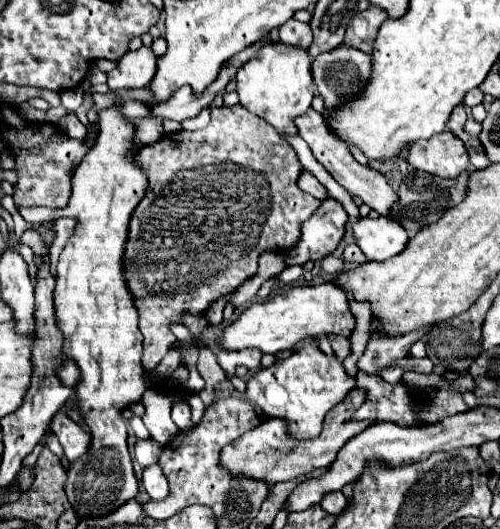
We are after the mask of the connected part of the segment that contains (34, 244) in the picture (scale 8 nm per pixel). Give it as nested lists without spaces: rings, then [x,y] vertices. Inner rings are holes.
[[[28,229],[28,231],[22,233],[20,241],[22,241],[22,243],[28,243],[28,245],[34,249],[34,253],[36,253],[36,265],[40,265],[40,263],[42,263],[40,257],[42,257],[44,251],[46,251],[46,249],[44,249],[44,243],[42,243],[42,237],[40,237],[36,231],[30,231],[30,229]]]

